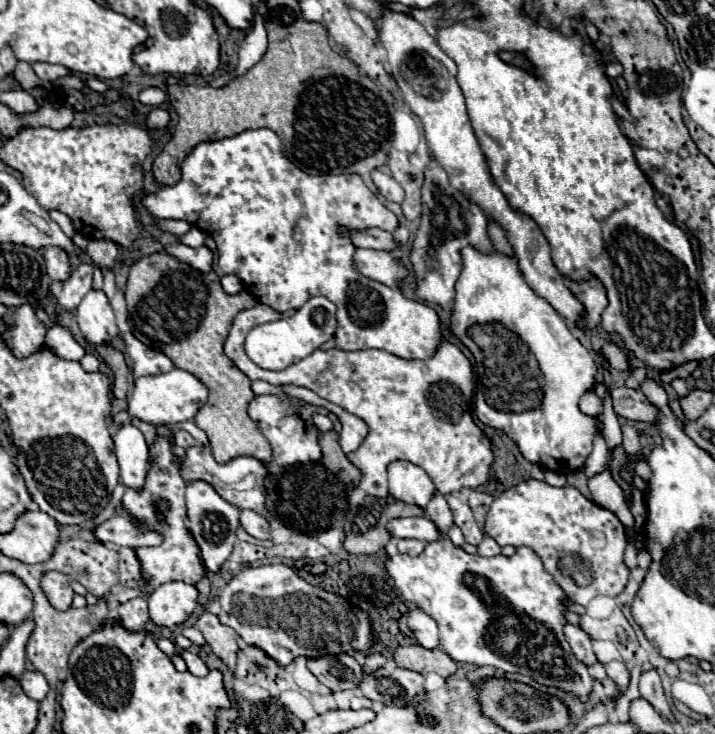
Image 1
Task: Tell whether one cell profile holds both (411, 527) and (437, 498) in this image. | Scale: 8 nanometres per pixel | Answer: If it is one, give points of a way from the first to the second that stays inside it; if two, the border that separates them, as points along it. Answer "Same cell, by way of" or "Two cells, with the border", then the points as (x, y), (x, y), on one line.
Two cells, with the border (425, 515), (427, 518), (429, 518), (429, 520), (435, 522), (437, 528), (439, 528), (440, 530), (440, 533), (443, 533), (445, 536)

